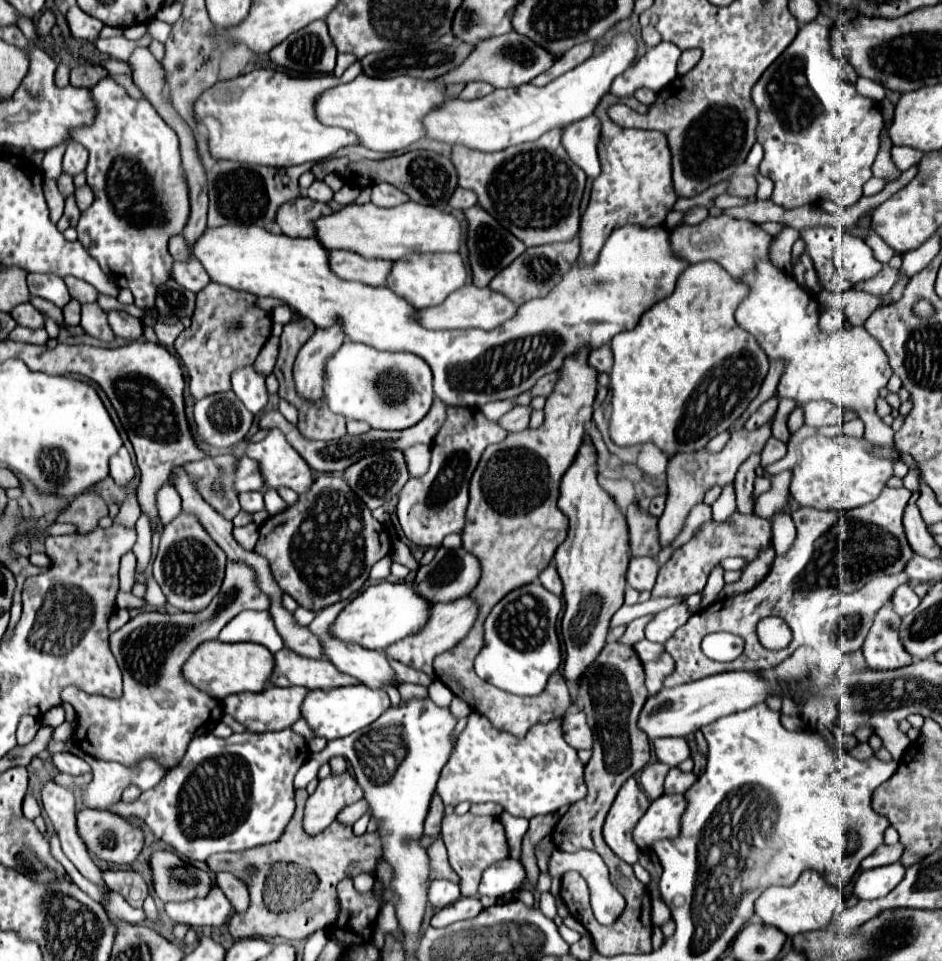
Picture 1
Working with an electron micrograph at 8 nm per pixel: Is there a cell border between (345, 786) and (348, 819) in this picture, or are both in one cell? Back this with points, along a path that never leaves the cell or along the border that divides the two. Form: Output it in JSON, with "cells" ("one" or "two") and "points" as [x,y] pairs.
{"cells":"two","points":[[336,820],[338,814],[346,806],[352,805],[353,803],[356,803],[357,801],[360,801],[362,798],[364,798]]}

